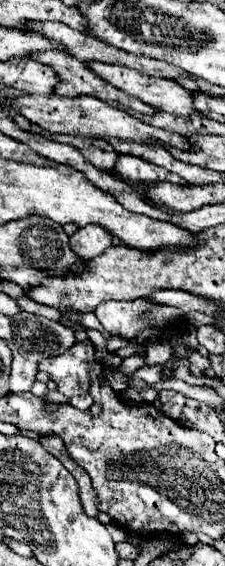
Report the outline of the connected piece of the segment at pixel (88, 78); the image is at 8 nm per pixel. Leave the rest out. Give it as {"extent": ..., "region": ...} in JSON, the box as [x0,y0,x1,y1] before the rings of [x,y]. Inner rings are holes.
{"extent":[31,50,155,114],"region":[[[47,50],[31,56],[37,62],[43,62],[45,66],[51,66],[55,74],[59,74],[59,86],[55,86],[57,96],[95,96],[103,102],[109,102],[111,106],[127,106],[141,114],[153,114],[155,110],[147,106],[145,102],[139,102],[139,98],[125,94],[123,90],[107,84],[99,76],[95,76],[83,62],[67,56],[61,50]]]}

